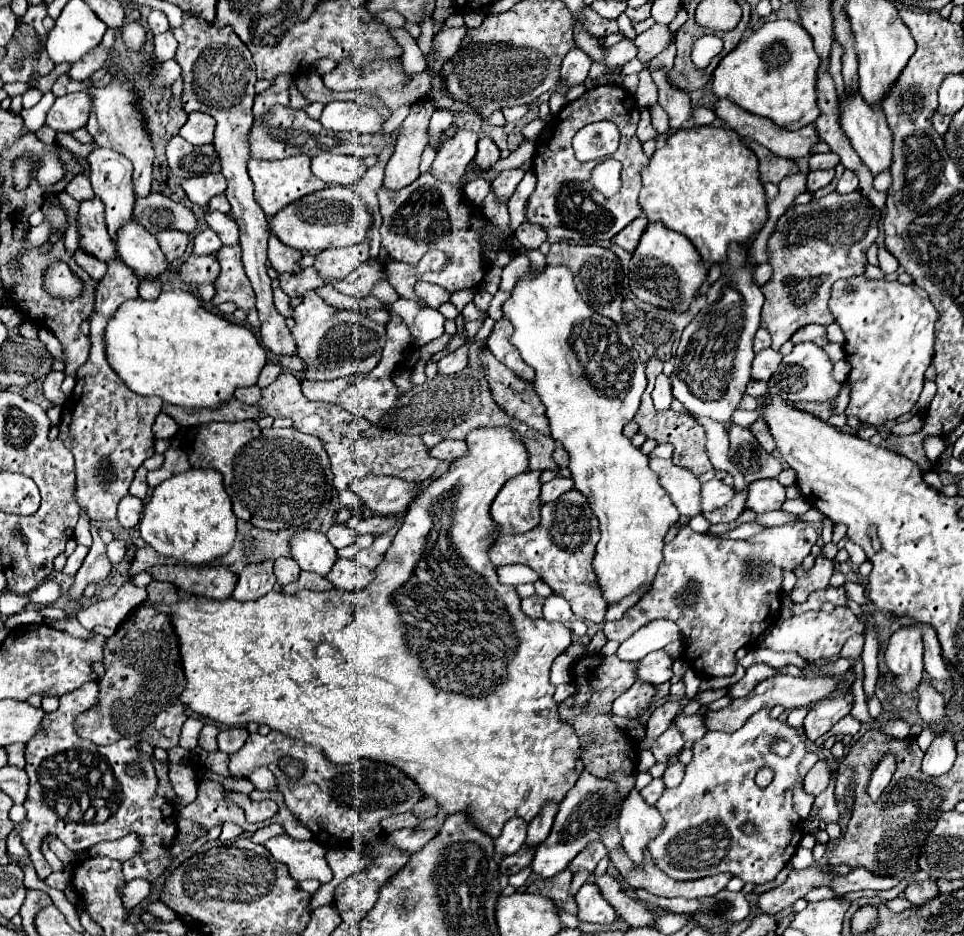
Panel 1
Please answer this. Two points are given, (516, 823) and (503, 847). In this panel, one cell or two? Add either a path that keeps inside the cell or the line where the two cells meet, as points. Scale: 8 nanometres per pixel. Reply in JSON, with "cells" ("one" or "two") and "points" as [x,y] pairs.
{"cells":"one","points":[[503,846]]}

